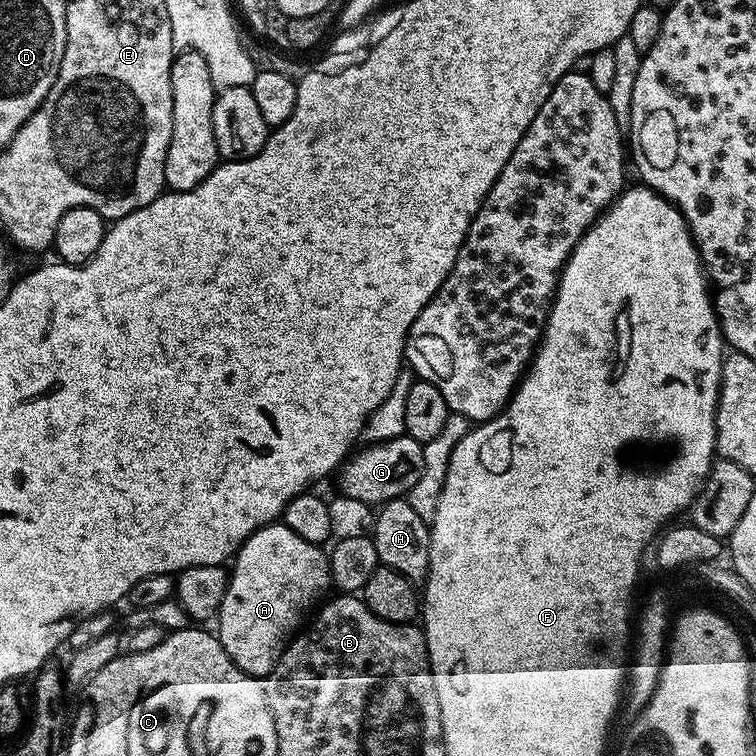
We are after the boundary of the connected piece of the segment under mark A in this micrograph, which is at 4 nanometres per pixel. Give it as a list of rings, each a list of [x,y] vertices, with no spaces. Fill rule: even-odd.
[[[283,522],[258,529],[240,547],[231,565],[226,598],[222,598],[218,613],[218,639],[229,658],[247,676],[270,675],[284,649],[301,631],[304,615],[313,611],[312,603],[332,584],[328,557],[329,553],[321,545],[298,538]]]

